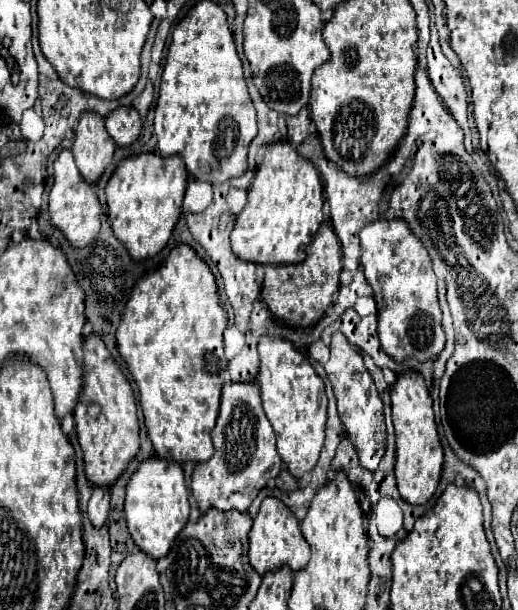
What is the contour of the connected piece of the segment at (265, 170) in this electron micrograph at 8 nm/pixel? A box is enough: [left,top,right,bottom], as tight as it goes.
[231,143,323,265]

